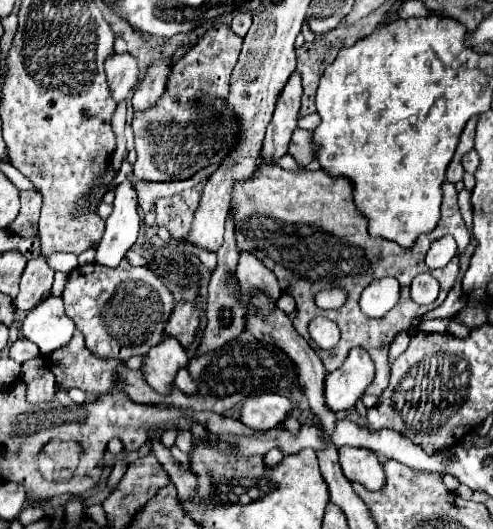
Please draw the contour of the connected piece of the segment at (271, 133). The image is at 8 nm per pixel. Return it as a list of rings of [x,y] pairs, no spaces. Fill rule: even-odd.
[[[294,71],[280,93],[274,117],[266,127],[266,139],[262,145],[264,163],[272,163],[272,159],[286,155],[286,145],[290,143],[290,137],[298,123],[300,97],[302,97],[302,75],[300,71]]]

